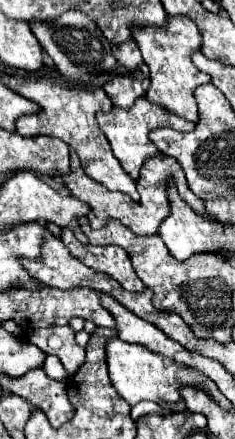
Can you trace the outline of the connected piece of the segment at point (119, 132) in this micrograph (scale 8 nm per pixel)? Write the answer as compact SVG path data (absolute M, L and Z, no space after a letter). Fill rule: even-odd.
M139 98L129 110L123 110L123 108L115 108L109 112L109 114L103 114L99 112L97 114L97 122L99 122L99 128L101 132L107 136L109 144L111 144L111 150L115 154L115 158L121 162L123 170L133 178L137 180L139 178L139 172L143 168L143 164L147 162L147 158L153 158L153 156L159 156L159 148L151 142L149 134L155 130L155 128L173 128L173 130L191 130L193 124L175 116L175 114L169 114L169 112L163 112L161 106L157 104L151 104L147 102L145 98Z

